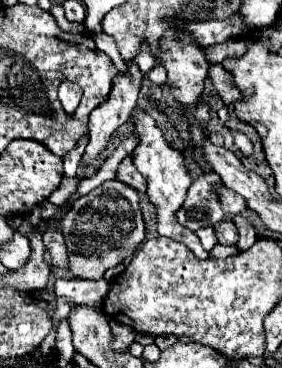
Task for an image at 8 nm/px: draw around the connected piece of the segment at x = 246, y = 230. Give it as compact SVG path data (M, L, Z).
M241 215L233 217L233 221L235 221L237 229L239 229L239 241L237 247L239 247L241 251L245 251L257 241L257 233L255 233L253 225L251 225L247 219L243 219Z

